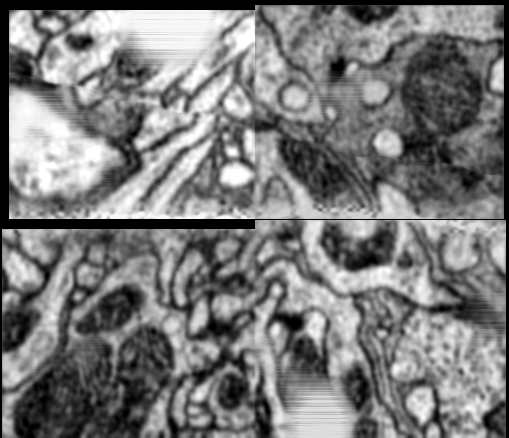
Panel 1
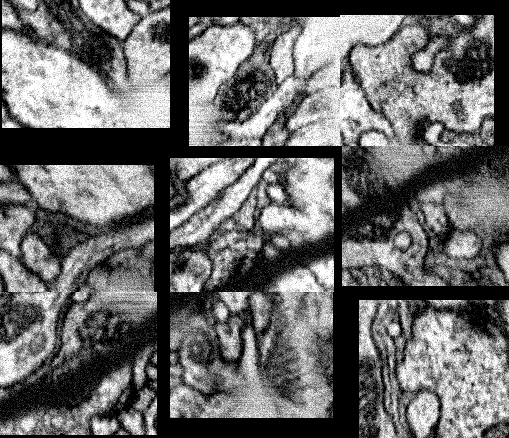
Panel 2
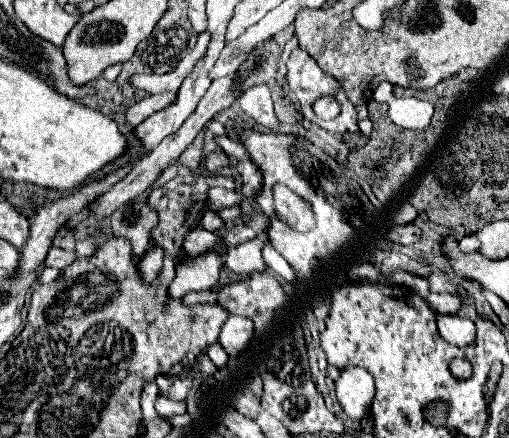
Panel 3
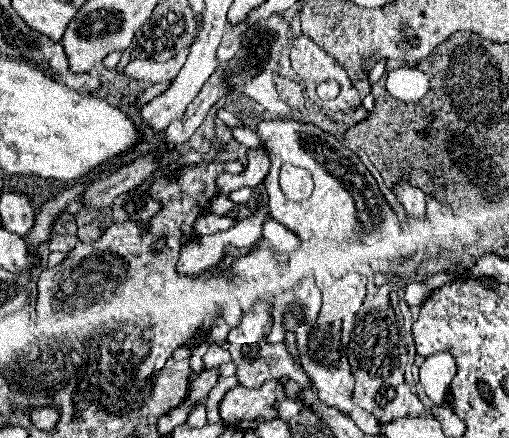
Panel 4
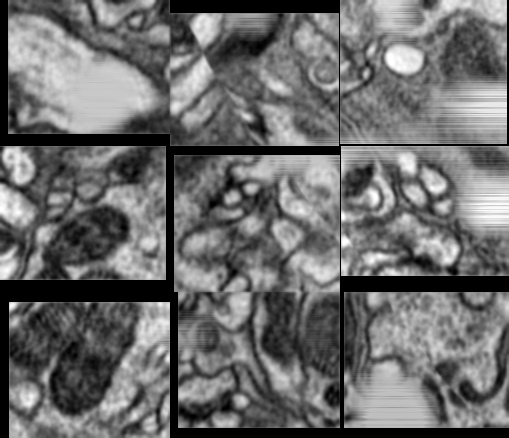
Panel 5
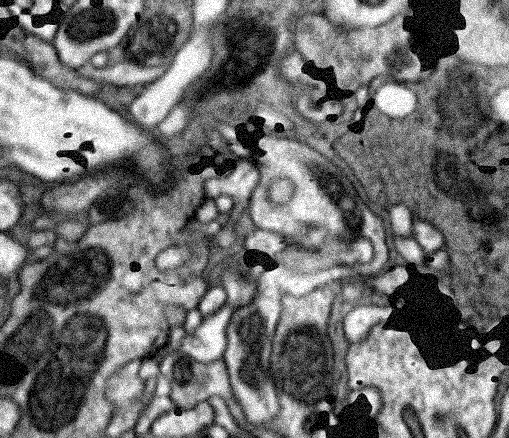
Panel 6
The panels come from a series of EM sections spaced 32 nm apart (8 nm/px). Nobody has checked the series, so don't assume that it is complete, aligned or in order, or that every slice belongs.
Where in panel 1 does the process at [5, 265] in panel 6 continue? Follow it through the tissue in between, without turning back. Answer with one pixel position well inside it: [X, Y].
[19, 273]

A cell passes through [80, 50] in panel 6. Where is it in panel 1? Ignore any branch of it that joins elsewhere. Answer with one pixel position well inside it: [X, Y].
[72, 57]

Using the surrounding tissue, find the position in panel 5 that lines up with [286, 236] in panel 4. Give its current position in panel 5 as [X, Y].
[292, 231]

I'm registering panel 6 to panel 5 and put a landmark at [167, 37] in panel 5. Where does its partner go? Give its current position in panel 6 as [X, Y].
[132, 75]

